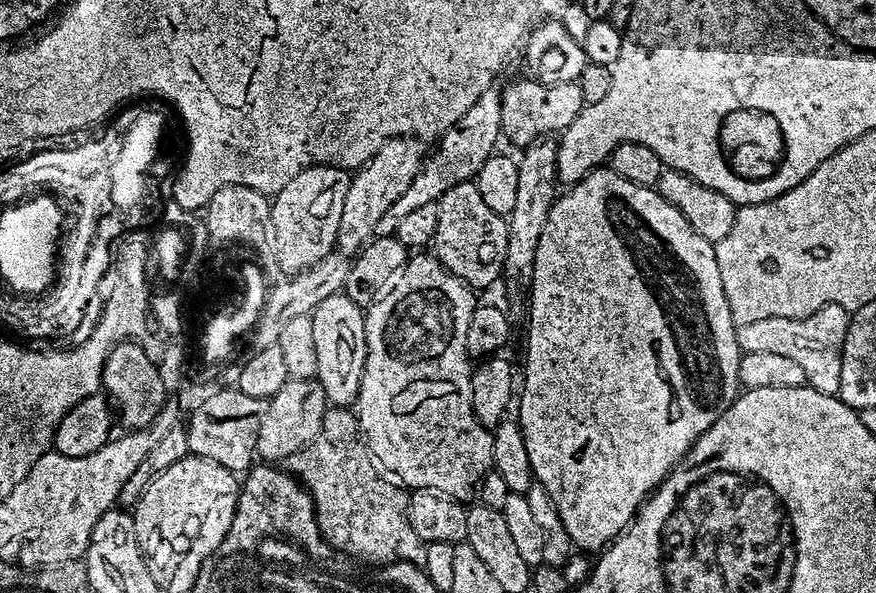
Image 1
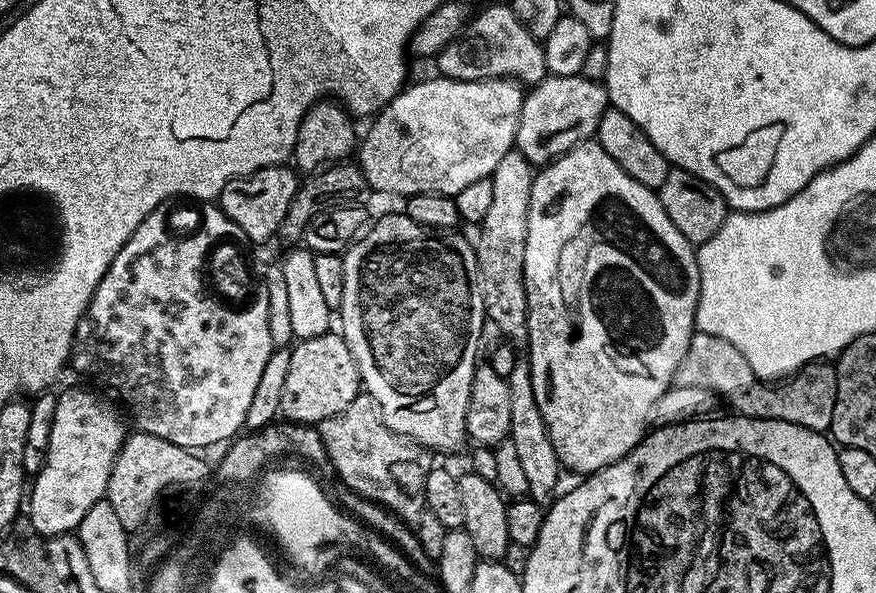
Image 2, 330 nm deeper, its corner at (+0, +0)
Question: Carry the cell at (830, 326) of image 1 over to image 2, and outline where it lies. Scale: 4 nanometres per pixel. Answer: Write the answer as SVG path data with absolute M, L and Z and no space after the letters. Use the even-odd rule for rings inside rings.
M699 330L692 333L690 350L676 371L676 384L682 386L702 386L702 390L716 393L733 409L733 413L747 416L753 420L781 420L806 430L827 433L832 427L834 398L838 394L836 369L831 363L817 362L787 377L783 382L765 382L757 380L750 362L742 358L741 352L726 338L706 334Z

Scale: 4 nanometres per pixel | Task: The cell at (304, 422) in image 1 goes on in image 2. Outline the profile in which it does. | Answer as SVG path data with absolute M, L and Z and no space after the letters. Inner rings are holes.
M329 330L318 338L301 340L291 349L280 416L288 422L319 425L320 421L330 418L330 414L346 410L361 392L360 371L354 362L354 354L350 354L350 346L346 346L343 335Z

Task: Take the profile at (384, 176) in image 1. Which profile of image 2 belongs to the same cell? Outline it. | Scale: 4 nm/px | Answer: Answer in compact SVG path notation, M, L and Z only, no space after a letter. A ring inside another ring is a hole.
M511 78L435 79L424 80L421 84L409 83L385 108L380 109L371 121L372 129L365 140L363 137L358 148L358 163L373 193L389 192L390 195L401 198L418 194L442 194L454 198L462 190L466 190L470 182L489 179L494 166L498 166L498 161L507 152L513 151L520 107L525 97L517 81Z

